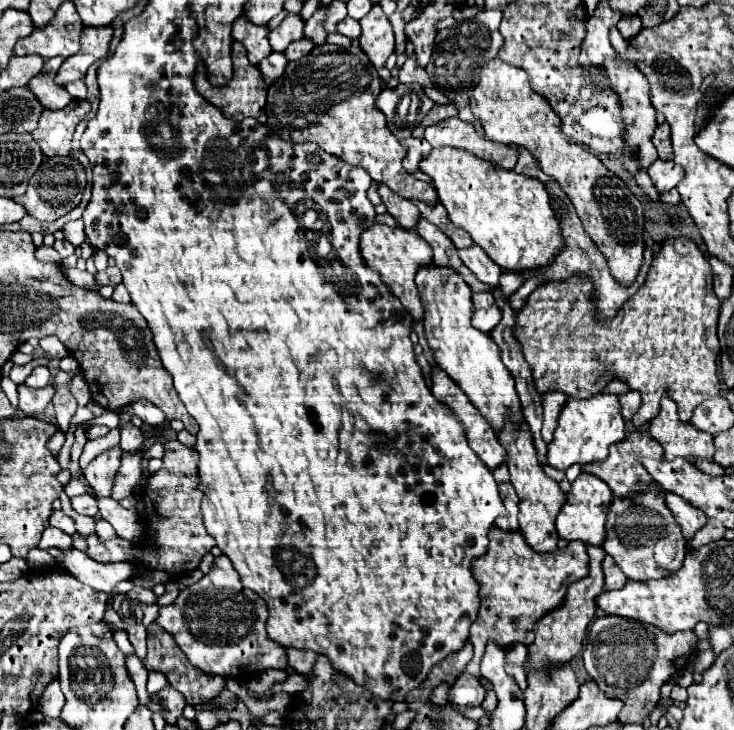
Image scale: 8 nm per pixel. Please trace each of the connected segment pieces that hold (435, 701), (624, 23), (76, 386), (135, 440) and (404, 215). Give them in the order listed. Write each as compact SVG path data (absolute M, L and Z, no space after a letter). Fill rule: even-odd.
M442 682L442 684L438 684L438 686L432 690L432 696L430 696L432 706L444 708L444 706L448 704L448 698L446 698L446 688L448 688L448 684L446 684L446 682Z
M624 14L616 26L622 32L622 36L626 40L630 40L634 34L638 34L642 30L642 18L638 14Z
M74 378L72 384L70 384L70 390L72 390L72 394L74 394L79 406L86 406L92 400L90 390L84 378Z
M120 422L120 436L122 436L120 448L126 452L136 452L144 442L144 434L132 422Z
M380 184L378 192L380 192L382 202L386 204L388 212L398 220L398 224L402 228L410 230L410 228L416 226L416 222L420 218L420 212L418 212L418 208L416 208L416 204L412 200L406 200L406 198L394 194L386 184Z

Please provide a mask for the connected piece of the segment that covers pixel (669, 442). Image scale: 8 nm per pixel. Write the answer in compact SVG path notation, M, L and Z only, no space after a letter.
M668 394L660 402L658 416L650 422L650 436L662 444L666 460L672 460L676 456L686 460L692 456L712 460L712 436L698 430L690 422L682 422L678 418L678 406L672 398L668 398Z

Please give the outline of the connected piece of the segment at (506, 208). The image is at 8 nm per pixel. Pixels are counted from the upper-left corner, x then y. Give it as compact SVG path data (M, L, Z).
M452 146L432 148L432 152L420 162L420 170L432 178L432 184L438 192L438 200L448 210L448 216L454 222L454 226L464 228L472 236L472 240L500 268L510 268L510 270L542 268L552 264L554 256L562 250L564 238L562 238L558 220L550 208L550 196L538 178L518 174L514 170L502 170L490 160L478 158L468 150L452 148Z

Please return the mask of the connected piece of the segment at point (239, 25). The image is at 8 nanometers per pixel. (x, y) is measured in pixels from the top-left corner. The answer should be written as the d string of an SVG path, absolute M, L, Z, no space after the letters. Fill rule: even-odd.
M240 16L234 22L234 30L232 30L234 36L232 38L246 46L248 60L252 64L260 64L260 60L272 52L270 42L268 42L268 32L270 32L268 26L256 26L246 16Z

